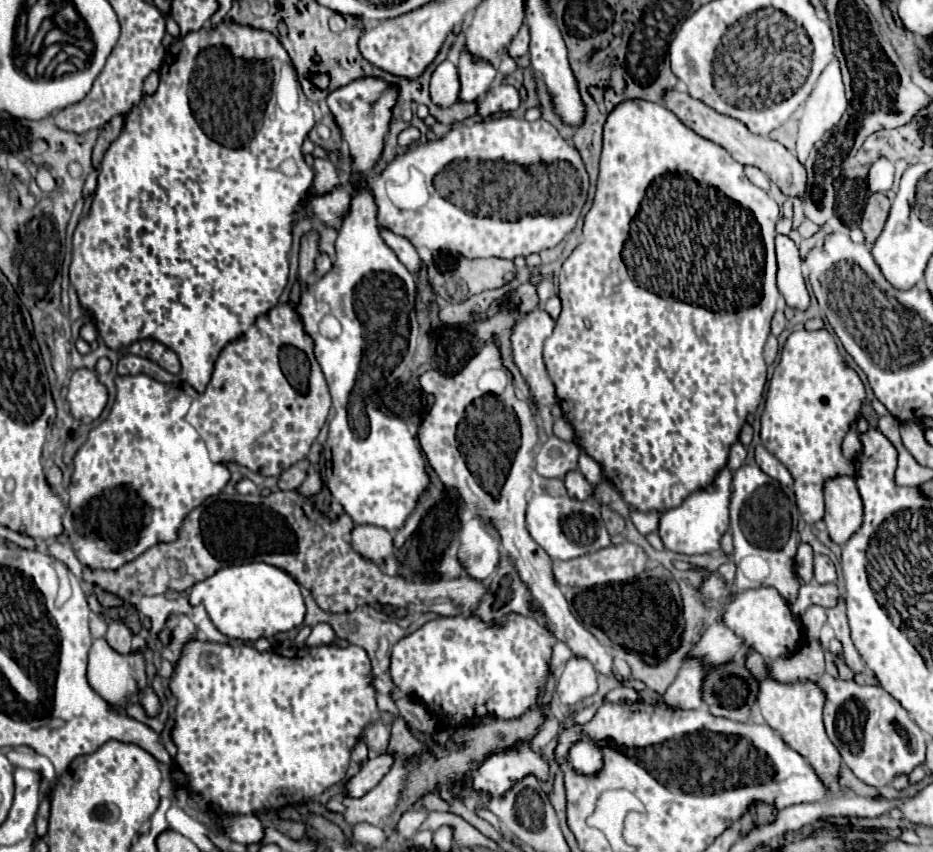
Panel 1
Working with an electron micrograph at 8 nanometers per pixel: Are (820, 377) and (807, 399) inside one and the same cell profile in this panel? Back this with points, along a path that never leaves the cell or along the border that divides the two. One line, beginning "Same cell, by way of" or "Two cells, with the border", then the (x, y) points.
Same cell, by way of (819, 389)

